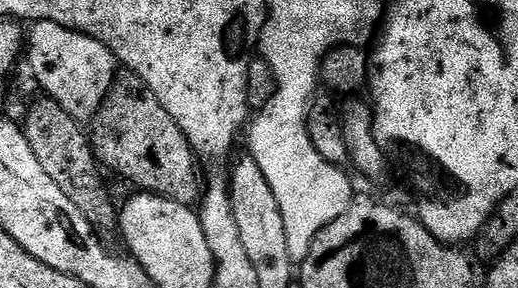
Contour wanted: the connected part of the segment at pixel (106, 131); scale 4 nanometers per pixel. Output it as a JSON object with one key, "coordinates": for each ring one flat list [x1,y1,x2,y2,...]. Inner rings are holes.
{"coordinates":[[120,76,112,86,89,129,89,140,100,166,108,165,113,172,132,181,136,190,156,193,182,205,198,206,201,181,199,185,199,173,195,170,197,154,189,139,177,127,173,115,147,90,147,84,137,76,126,76]]}

